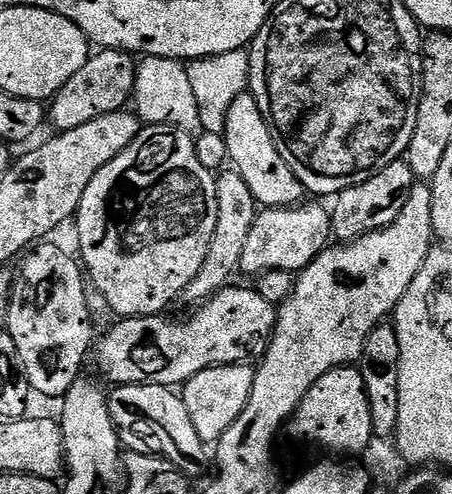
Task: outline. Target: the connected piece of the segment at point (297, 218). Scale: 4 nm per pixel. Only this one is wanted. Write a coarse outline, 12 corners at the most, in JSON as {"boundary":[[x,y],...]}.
{"boundary":[[319,204],[263,208],[244,273],[302,270],[333,236]]}

